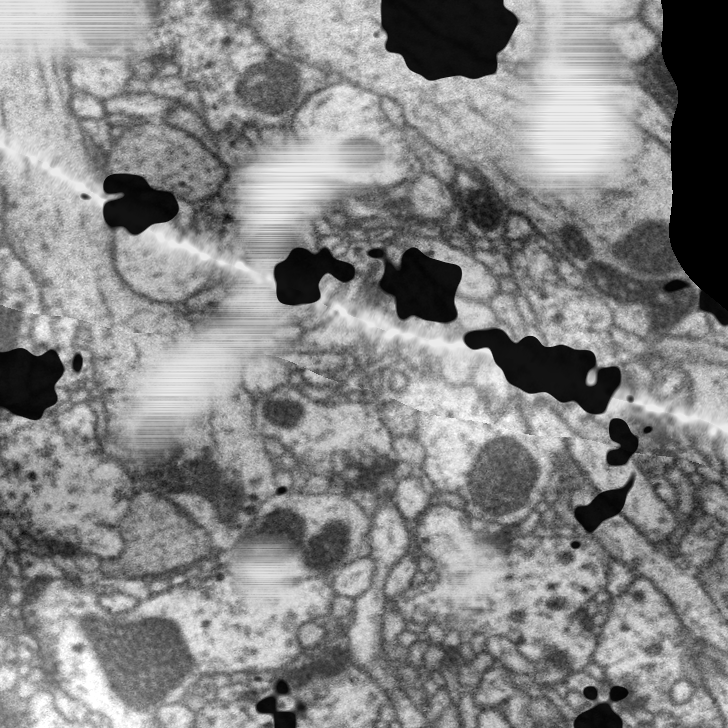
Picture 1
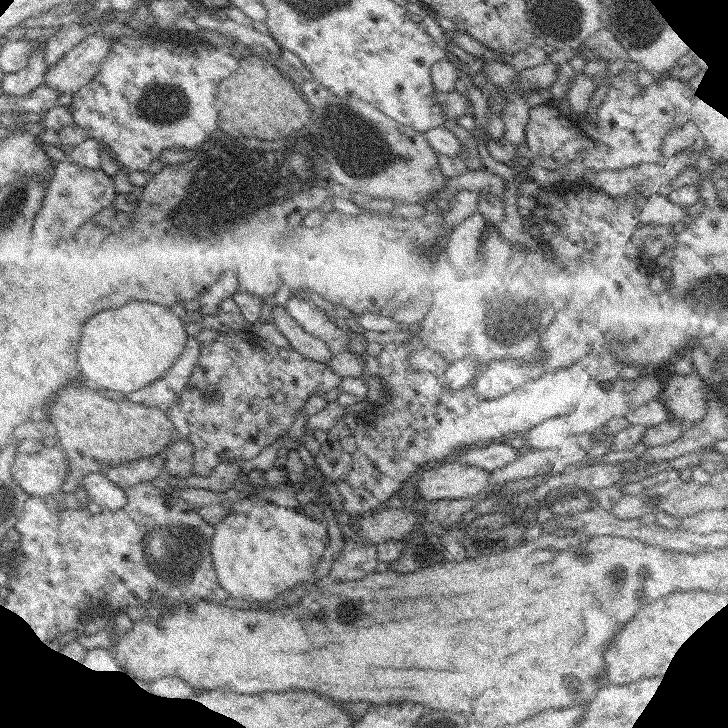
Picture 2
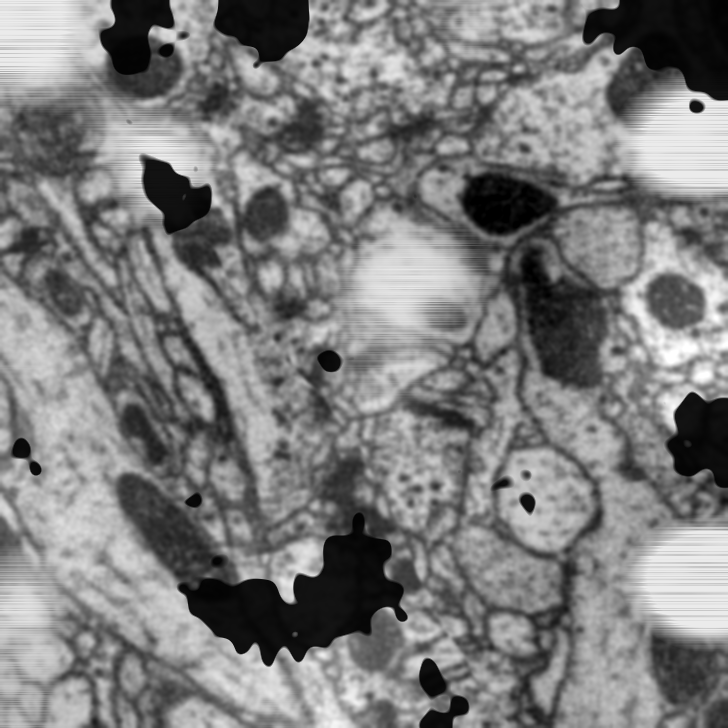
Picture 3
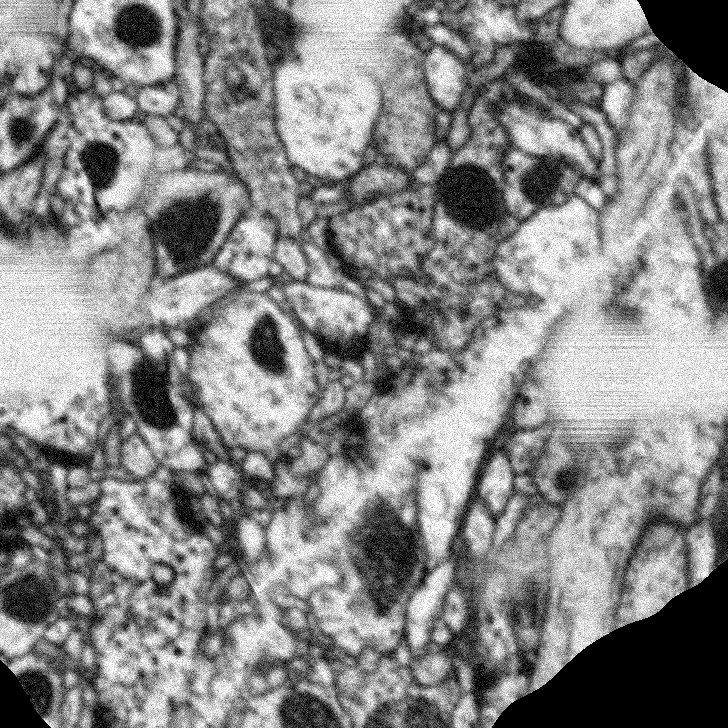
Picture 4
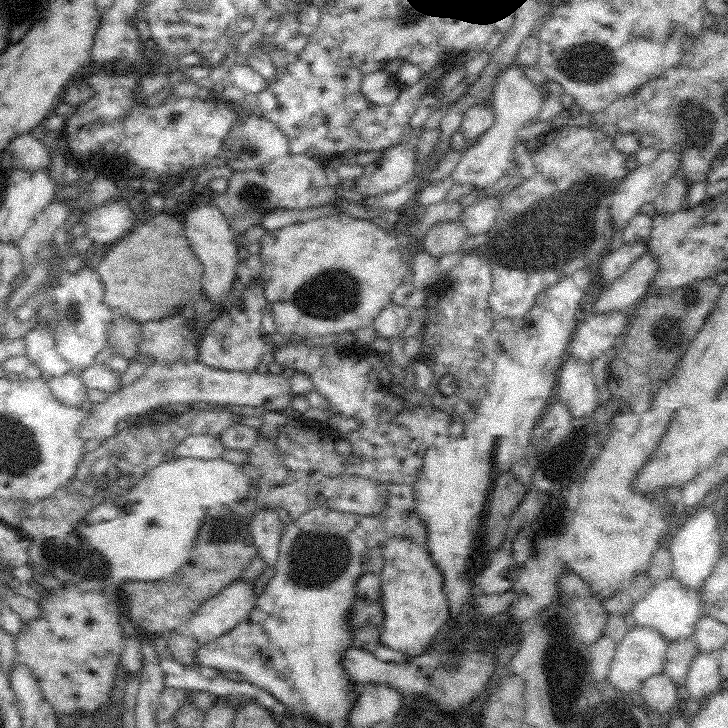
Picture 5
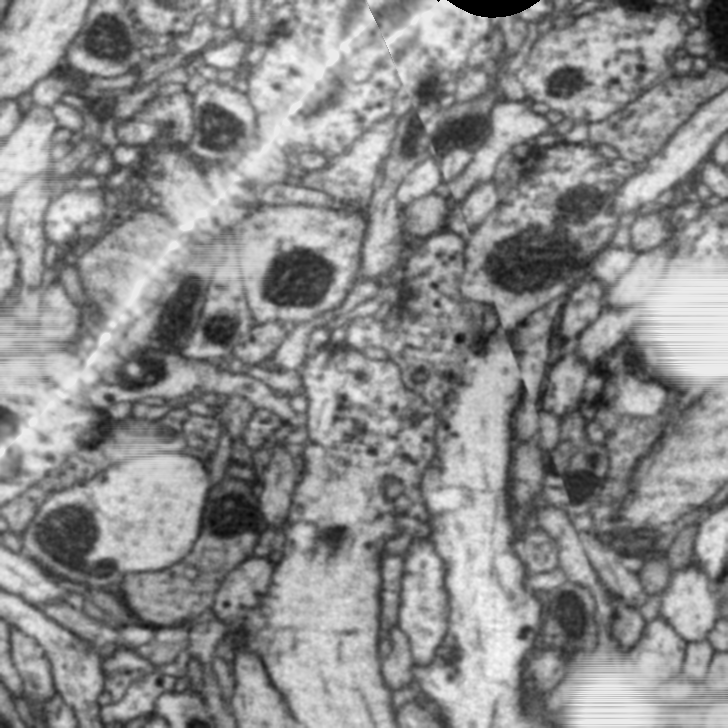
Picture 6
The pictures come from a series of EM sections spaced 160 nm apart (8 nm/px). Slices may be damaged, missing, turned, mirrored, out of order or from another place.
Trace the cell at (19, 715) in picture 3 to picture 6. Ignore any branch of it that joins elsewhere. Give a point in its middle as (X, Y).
(723, 676)

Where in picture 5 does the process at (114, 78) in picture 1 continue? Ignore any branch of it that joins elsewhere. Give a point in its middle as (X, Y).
(229, 608)

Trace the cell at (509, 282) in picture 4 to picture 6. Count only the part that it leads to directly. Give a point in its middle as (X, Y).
(422, 613)

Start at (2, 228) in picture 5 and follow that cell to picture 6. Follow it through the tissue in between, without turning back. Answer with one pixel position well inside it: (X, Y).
(27, 151)

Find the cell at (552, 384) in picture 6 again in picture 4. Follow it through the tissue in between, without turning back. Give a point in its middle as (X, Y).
(524, 448)

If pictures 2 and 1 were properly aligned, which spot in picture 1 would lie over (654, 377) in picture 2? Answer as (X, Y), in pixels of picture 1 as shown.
(654, 525)

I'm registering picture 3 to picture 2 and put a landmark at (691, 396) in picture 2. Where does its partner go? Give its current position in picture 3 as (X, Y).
(94, 172)

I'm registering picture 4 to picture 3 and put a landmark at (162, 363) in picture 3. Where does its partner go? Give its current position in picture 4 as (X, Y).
(499, 500)

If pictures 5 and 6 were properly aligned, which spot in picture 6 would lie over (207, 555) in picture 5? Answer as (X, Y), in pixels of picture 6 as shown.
(215, 544)

